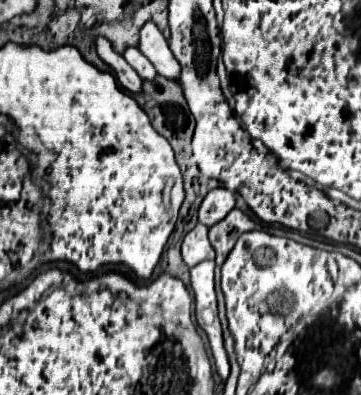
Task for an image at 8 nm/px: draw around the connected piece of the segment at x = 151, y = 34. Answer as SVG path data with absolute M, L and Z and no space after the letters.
M152 22L144 24L140 30L140 52L154 64L160 76L176 82L180 80L180 62L174 58L168 40Z

